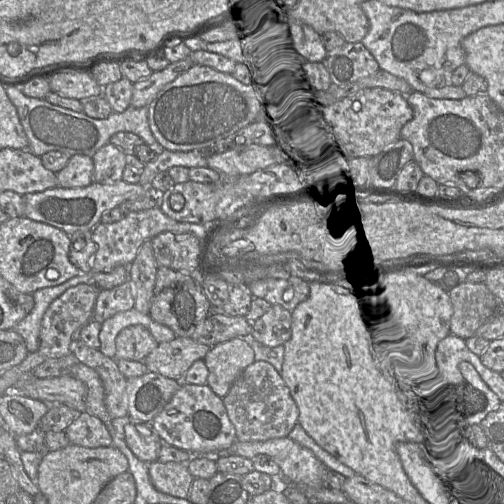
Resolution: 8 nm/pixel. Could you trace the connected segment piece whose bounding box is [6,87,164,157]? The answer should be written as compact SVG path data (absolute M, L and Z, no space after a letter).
M7 88L6 92L17 109L20 122L28 137L27 150L39 157L50 151L59 151L68 156L80 154L93 157L118 132L135 133L155 151L156 156L164 150L150 128L149 107L147 106L140 108L129 106L124 112L112 112L105 119L95 119L89 117L83 111L73 111L52 104L44 98L28 97L19 88Z

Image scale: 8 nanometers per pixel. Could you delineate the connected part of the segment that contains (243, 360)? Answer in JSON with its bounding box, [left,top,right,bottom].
[204,337,256,398]

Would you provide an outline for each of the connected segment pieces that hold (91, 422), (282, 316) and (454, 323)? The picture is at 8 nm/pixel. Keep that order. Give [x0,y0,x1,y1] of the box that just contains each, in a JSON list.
[[64,411,112,448],[252,305,292,347],[448,281,500,339]]

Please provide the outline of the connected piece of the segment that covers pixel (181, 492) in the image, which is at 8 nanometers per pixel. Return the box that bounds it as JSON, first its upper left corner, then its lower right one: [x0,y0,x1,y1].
[148,460,194,499]

